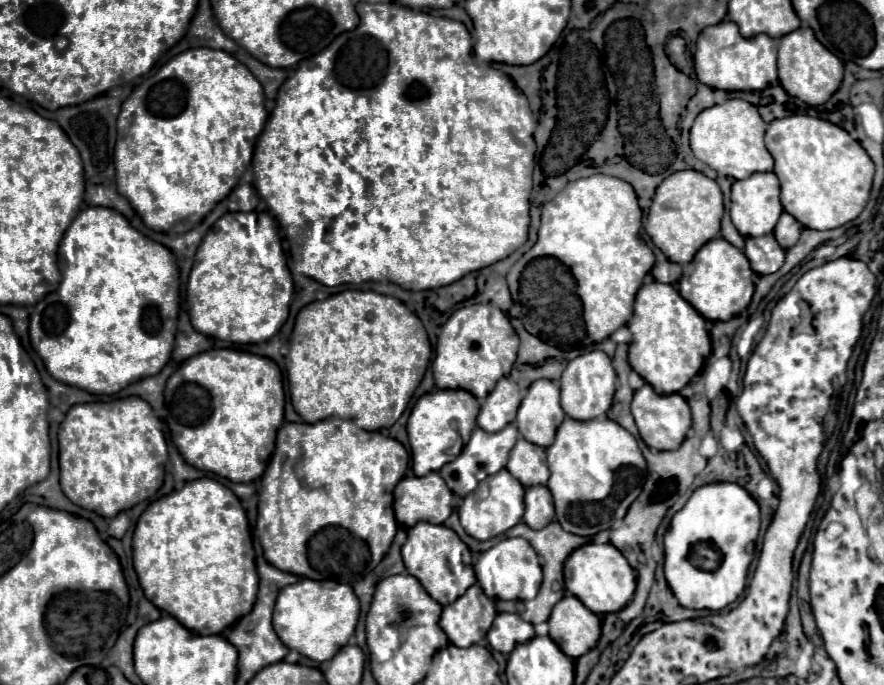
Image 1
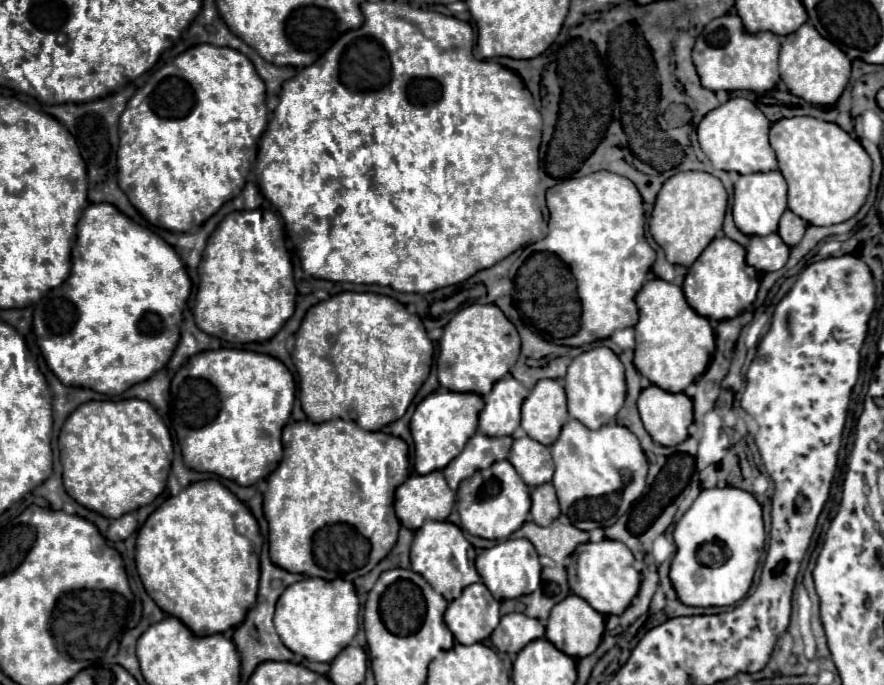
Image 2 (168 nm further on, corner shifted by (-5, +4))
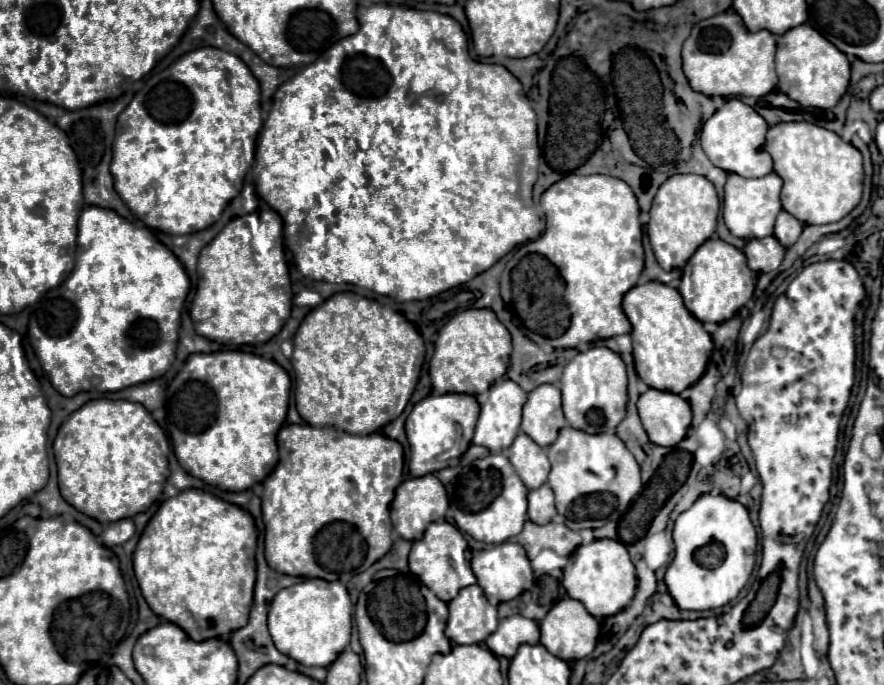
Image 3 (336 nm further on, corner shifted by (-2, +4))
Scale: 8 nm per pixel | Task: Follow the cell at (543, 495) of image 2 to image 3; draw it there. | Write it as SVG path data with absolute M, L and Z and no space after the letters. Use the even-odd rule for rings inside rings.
M548 484L528 492L528 518L538 524L546 524L556 516L554 492Z

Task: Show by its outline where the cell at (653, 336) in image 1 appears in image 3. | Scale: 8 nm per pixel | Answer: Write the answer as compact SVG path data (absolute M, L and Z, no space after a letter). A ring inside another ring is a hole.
M646 282L626 292L622 308L632 324L634 364L638 376L656 390L680 394L704 374L712 352L711 335L684 306L676 288L662 282Z

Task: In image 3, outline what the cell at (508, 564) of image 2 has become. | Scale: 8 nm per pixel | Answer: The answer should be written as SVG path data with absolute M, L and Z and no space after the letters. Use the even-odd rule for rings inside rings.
M504 542L490 546L486 550L476 550L471 559L471 568L474 570L474 576L478 580L478 586L482 586L486 598L490 600L492 606L498 606L500 602L514 600L534 584L534 574L530 568L530 560L522 546L514 542Z

